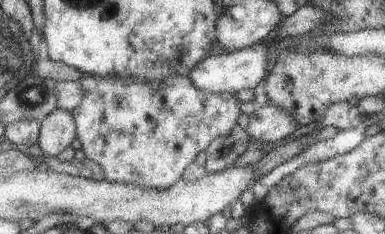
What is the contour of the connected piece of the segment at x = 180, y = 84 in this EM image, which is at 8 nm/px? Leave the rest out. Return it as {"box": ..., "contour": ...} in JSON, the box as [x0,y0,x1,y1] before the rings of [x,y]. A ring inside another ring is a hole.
{"box":[73,76,240,189],"contour":[[[89,76],[82,77],[80,82],[86,91],[84,101],[73,109],[74,117],[77,121],[77,139],[81,143],[82,150],[88,159],[98,163],[105,175],[106,179],[113,182],[124,182],[129,184],[138,184],[146,186],[147,188],[166,189],[170,187],[176,180],[180,180],[180,175],[184,171],[184,167],[194,159],[196,153],[205,150],[210,141],[216,139],[218,136],[225,136],[232,132],[236,123],[236,117],[240,115],[240,101],[234,95],[226,92],[207,92],[206,90],[199,90],[188,76],[166,76],[165,80],[154,80],[153,82],[145,82],[140,78],[121,78],[120,76]]]}

